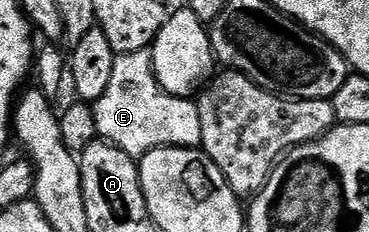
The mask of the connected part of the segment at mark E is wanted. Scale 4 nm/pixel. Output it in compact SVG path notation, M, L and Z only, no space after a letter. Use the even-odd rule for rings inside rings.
M151 50L139 51L138 53L126 53L125 55L117 55L114 61L114 74L110 76L110 85L106 85L106 93L102 93L102 97L96 100L96 133L97 136L105 143L112 143L118 149L122 149L131 157L137 161L144 158L146 153L150 153L154 149L159 147L191 147L193 149L200 147L202 141L202 125L198 118L198 109L195 102L191 98L184 98L182 96L172 96L170 92L166 92L160 86L159 81L155 77L155 69L152 68L152 53Z

